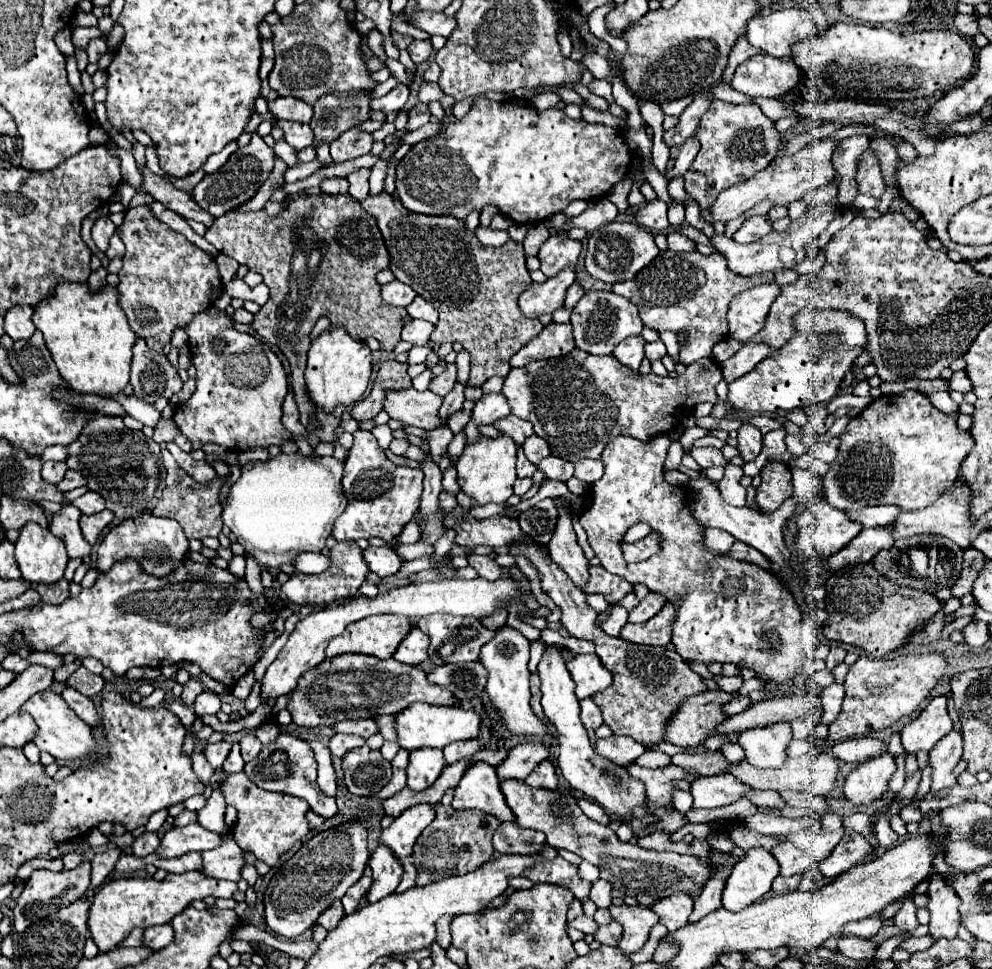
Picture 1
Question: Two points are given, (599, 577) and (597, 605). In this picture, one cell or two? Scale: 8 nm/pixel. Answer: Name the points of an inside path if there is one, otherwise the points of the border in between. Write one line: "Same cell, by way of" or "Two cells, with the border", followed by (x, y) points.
Two cells, with the border (587, 594), (602, 594), (606, 598), (606, 601), (608, 601), (609, 604), (611, 604), (611, 606)

